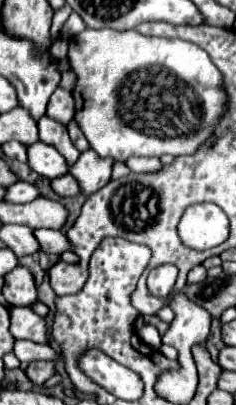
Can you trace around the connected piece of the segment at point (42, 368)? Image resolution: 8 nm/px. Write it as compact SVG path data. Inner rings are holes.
M33 361L33 363L29 363L29 367L25 369L25 375L27 375L35 385L43 385L53 373L55 373L55 365L53 365L51 361Z

